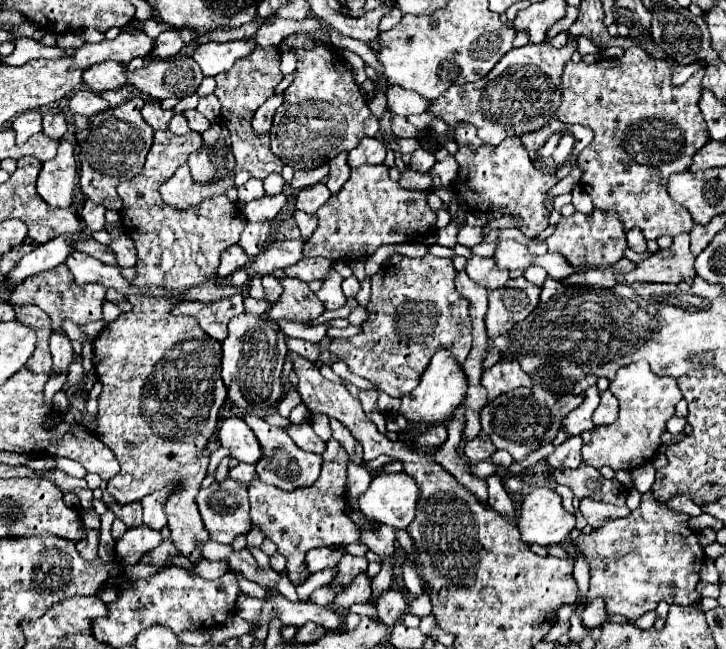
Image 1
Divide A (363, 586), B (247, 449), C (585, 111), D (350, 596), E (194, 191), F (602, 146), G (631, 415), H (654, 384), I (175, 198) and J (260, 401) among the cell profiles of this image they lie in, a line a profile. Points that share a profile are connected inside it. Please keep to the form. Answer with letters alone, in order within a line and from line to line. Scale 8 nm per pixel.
A D
B
C F
E I
G H
J

